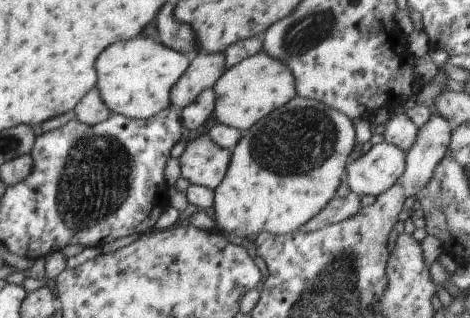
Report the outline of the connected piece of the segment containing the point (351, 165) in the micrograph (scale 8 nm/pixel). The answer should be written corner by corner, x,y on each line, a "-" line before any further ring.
382,141
368,146
360,156
352,157
346,166
349,188
361,197
378,197
403,176
406,152
393,143

